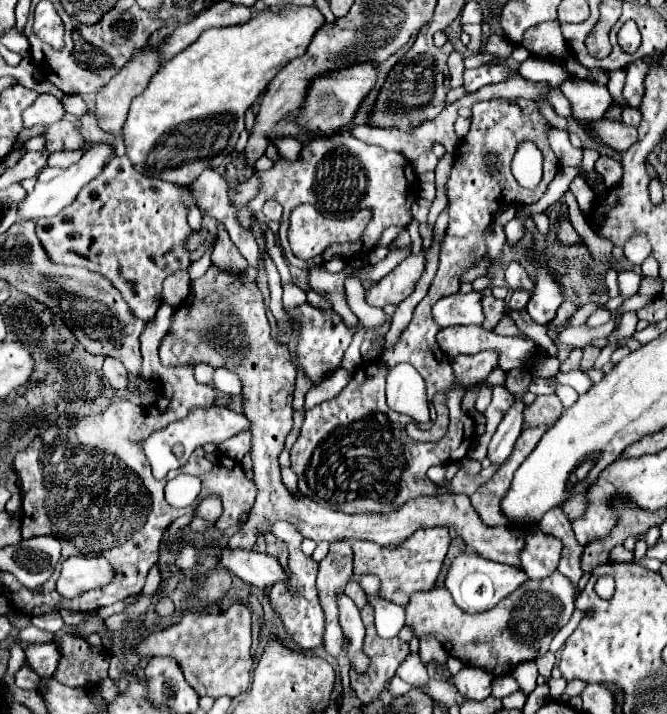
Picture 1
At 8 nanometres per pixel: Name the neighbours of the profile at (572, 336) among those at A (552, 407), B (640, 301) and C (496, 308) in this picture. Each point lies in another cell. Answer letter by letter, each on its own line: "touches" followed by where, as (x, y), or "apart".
A: apart
B: touches (614, 320)
C: apart

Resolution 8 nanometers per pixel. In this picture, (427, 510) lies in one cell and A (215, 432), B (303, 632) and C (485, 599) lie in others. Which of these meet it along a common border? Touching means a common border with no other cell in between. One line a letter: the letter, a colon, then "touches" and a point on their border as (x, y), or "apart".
A: touches (247, 420)
B: touches (284, 522)
C: touches (495, 561)

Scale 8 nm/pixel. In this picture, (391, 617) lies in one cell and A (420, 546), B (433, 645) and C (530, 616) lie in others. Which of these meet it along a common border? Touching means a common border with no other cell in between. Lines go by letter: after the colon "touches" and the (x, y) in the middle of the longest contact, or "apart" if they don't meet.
A: touches (390, 601)
B: apart
C: touches (404, 615)

